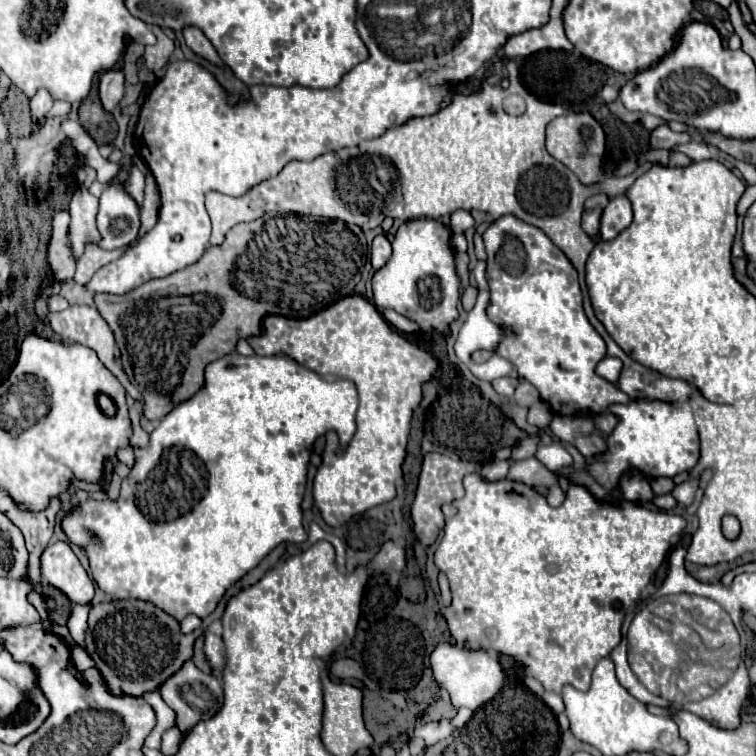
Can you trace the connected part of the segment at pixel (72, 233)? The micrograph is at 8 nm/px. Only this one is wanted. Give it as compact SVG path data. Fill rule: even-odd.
M78 189L72 199L70 199L70 229L68 229L68 239L70 239L70 251L72 257L78 261L84 253L86 243L98 245L100 231L96 227L96 197L88 193L88 189Z

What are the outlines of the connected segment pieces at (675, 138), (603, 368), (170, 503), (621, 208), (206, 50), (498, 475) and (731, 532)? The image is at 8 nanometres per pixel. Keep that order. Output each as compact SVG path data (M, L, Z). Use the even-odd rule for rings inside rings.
M664 125L664 127L656 129L656 131L652 131L650 143L652 143L652 147L656 147L656 149L670 149L670 147L674 147L674 145L678 145L678 143L690 143L690 137L688 137L688 135L676 135L676 133L672 133L672 131Z
M604 357L598 367L596 367L596 373L604 379L608 379L610 383L616 383L618 377L620 377L620 372L622 371L622 361L620 359L614 359L614 357Z
M238 353L224 355L222 359L216 359L210 365L206 365L204 385L198 389L198 393L194 393L184 403L176 405L166 417L162 417L158 421L158 427L150 433L148 447L136 449L136 463L130 469L128 477L122 481L122 489L120 489L118 499L116 501L112 501L112 499L104 499L104 501L86 499L84 503L80 503L74 509L70 509L68 513L64 513L62 523L60 523L62 531L66 533L66 537L72 545L78 545L86 551L92 577L102 591L112 593L118 599L148 599L148 601L156 603L158 607L164 607L164 611L168 611L170 615L176 615L176 619L184 619L188 613L194 613L204 619L206 615L210 615L216 609L216 605L222 599L222 595L226 593L226 589L230 585L234 585L238 579L242 579L250 569L254 569L276 545L280 545L284 541L290 541L290 543L306 541L308 535L306 535L302 524L303 512L300 509L300 503L302 503L304 489L306 489L306 467L308 467L312 443L320 435L324 435L326 431L334 429L340 435L338 452L344 453L344 449L348 447L348 443L352 441L352 437L356 433L356 409L358 409L358 391L356 391L356 385L348 379L328 381L322 375L318 375L316 371L302 367L300 363L296 363L288 355L272 355L272 357L260 357L260 355L244 357ZM172 447L188 449L194 455L172 455Z
M614 197L610 199L608 207L604 209L602 223L600 223L600 237L604 241L614 239L622 229L626 229L632 223L632 207L626 197Z
M186 25L186 27L182 29L182 33L184 33L184 39L186 39L186 45L188 45L194 53L206 57L208 61L220 63L220 57L218 57L218 53L216 53L216 49L214 49L212 43L208 41L208 37L202 33L202 29L198 29L198 27L194 27L194 25Z
M494 461L494 463L482 467L480 477L486 479L486 481L500 481L500 479L506 477L508 469L510 469L510 463L508 461Z
M724 515L722 519L722 533L726 539L738 539L740 535L740 521L734 515Z

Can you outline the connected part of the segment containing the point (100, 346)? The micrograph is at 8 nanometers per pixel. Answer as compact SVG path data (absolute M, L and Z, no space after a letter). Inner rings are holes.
M70 305L66 311L62 313L48 313L48 323L50 327L54 329L54 333L58 333L64 341L70 341L70 343L80 343L84 347L90 347L98 353L100 361L104 363L104 367L108 367L108 371L122 383L122 387L126 389L126 393L134 399L140 401L140 391L128 381L128 377L124 375L122 367L116 363L116 343L114 343L114 335L108 327L108 323L102 319L102 315L98 313L96 307L88 307L88 305Z

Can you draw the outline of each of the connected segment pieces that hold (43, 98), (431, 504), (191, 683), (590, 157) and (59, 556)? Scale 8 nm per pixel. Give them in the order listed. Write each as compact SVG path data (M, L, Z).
M38 91L32 99L30 99L30 111L32 111L32 119L44 119L46 113L52 107L52 97L48 95L48 91Z
M428 453L422 463L420 471L420 481L416 489L416 497L412 503L412 519L414 519L414 533L416 539L424 545L430 547L438 539L440 531L444 529L444 513L442 505L452 503L454 499L464 497L464 487L462 487L462 477L472 471L472 465L468 461L456 461L450 459L442 453Z
M188 661L180 673L176 673L172 679L168 679L168 683L164 683L164 687L160 687L160 695L168 703L168 707L176 713L176 727L182 733L190 731L200 719L210 719L222 707L222 685L220 685L220 681L214 681L212 675L208 675L208 681L200 681L196 675L192 675L198 669L188 667L188 665L194 665L194 663Z
M566 113L556 117L546 129L546 149L548 153L568 167L582 185L596 185L604 177L602 157L606 149L606 135L600 123L590 113Z
M58 541L56 545L46 547L40 563L44 579L52 587L60 589L70 599L70 603L86 605L92 601L94 583L68 543Z

